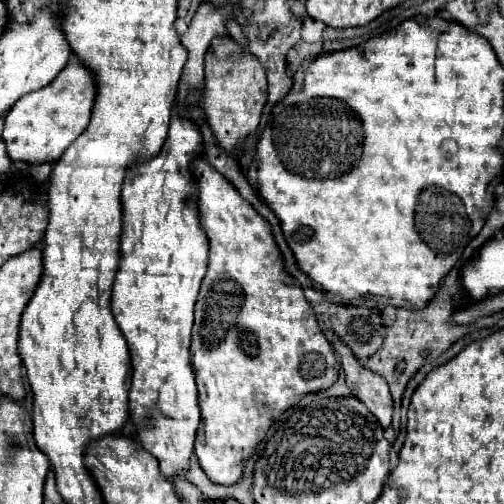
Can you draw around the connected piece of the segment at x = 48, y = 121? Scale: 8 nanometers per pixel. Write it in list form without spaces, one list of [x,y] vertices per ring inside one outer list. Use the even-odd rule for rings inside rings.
[[[70,60],[60,76],[52,80],[52,84],[22,96],[4,118],[4,134],[2,140],[6,144],[6,152],[10,160],[20,160],[28,164],[44,164],[56,162],[62,152],[86,130],[90,122],[90,112],[96,98],[94,76],[74,60]]]

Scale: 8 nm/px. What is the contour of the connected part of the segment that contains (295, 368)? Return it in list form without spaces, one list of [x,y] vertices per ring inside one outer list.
[[[196,158],[192,170],[198,180],[196,204],[200,226],[204,226],[210,242],[208,272],[202,280],[194,308],[196,318],[190,346],[202,414],[194,450],[206,476],[216,484],[228,486],[242,478],[244,464],[240,462],[240,456],[252,456],[256,444],[266,436],[274,420],[304,394],[330,388],[338,378],[340,364],[336,362],[334,350],[316,320],[314,308],[304,298],[302,288],[292,284],[292,278],[284,272],[284,260],[272,238],[270,224],[206,160]]]

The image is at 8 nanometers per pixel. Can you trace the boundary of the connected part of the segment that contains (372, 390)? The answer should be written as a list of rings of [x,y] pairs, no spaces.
[[[334,340],[334,350],[340,354],[340,364],[344,368],[346,384],[352,396],[364,402],[366,408],[378,418],[380,426],[386,430],[392,420],[392,396],[390,396],[386,380],[366,370],[348,350],[348,346],[342,344],[340,340]]]

